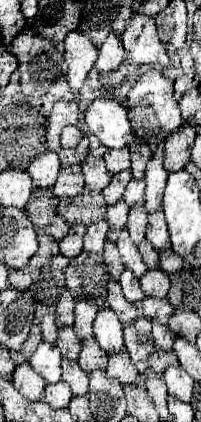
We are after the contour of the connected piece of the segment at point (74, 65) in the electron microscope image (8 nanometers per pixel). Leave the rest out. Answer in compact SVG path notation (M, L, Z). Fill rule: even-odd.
M75 30L67 34L63 56L67 62L67 82L73 90L79 90L83 86L89 70L97 60L97 54L99 50L95 48L89 36Z

